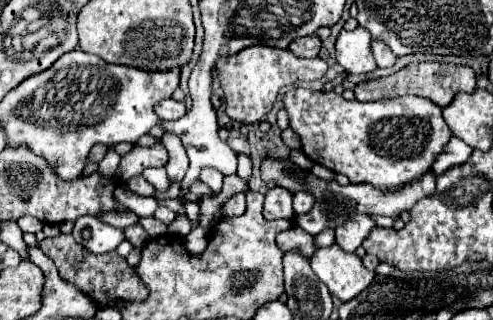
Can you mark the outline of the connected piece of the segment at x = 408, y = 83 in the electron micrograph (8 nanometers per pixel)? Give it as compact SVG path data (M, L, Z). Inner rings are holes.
M420 62L420 64L408 64L400 72L390 74L390 76L384 76L384 78L360 82L354 88L354 96L356 96L356 100L370 102L370 100L378 100L378 98L396 98L396 96L414 94L414 96L428 98L436 106L444 108L444 106L448 106L452 102L452 98L458 92L474 92L474 90L476 90L476 74L474 74L472 68L468 68L468 66L456 66L456 64Z

